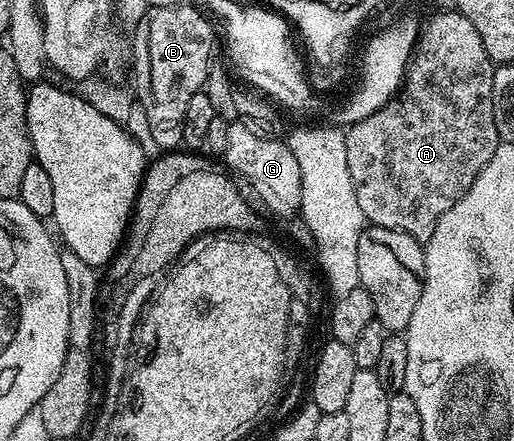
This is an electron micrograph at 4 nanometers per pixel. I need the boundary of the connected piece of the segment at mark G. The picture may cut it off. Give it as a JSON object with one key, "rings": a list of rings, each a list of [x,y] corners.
{"rings":[[[229,122],[222,159],[223,162],[228,162],[227,170],[233,176],[241,180],[244,178],[252,186],[253,193],[264,202],[265,212],[273,211],[276,215],[288,215],[287,217],[295,216],[299,212],[302,201],[302,173],[298,171],[297,158],[294,153],[290,153],[283,138],[258,137],[250,133],[244,123]]]}

